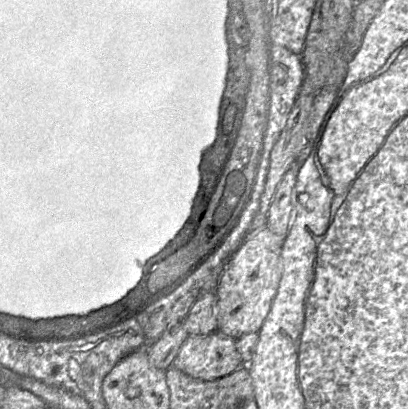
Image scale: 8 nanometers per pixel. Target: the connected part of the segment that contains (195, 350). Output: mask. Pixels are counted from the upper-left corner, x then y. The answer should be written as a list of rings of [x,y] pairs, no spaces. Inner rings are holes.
[[[219,331],[189,335],[172,366],[203,381],[225,377],[242,366],[248,366],[243,364],[236,340]]]

